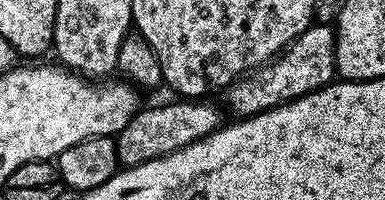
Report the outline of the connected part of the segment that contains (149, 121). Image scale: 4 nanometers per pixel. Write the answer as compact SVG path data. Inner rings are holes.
M180 102L184 104L160 104L157 108L141 107L132 121L114 137L116 150L121 165L133 168L142 162L150 162L154 158L169 156L174 150L182 150L182 146L190 146L190 142L198 142L221 127L220 112L208 102Z

